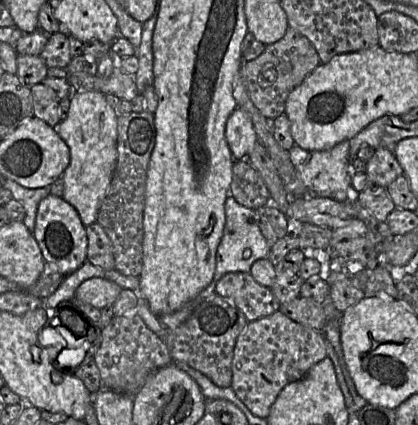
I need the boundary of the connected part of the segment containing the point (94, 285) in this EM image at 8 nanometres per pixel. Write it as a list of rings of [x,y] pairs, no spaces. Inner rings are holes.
[[[94,277],[79,285],[75,293],[75,300],[88,303],[98,309],[112,307],[122,289],[110,280]]]

